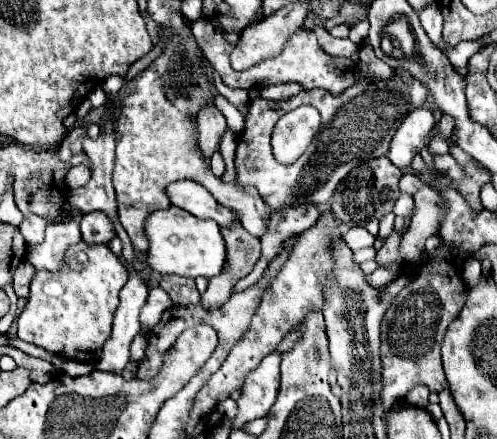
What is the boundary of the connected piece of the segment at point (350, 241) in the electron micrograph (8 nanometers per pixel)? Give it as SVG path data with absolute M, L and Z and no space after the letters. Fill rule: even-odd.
M351 228L351 230L347 230L345 232L345 242L347 242L347 246L351 246L351 250L355 252L355 250L361 250L361 248L373 248L373 244L375 244L375 236L373 234L369 234L365 228Z

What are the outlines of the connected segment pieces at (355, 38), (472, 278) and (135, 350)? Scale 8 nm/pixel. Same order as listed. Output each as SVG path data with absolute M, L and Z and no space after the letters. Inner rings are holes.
M365 20L365 22L359 22L359 24L351 26L349 40L355 42L355 44L363 44L363 42L367 40L367 32L369 32L369 24L367 24L367 20Z
M469 258L463 264L463 280L467 282L467 286L475 286L481 278L481 262L477 258Z
M139 332L135 338L133 338L133 344L131 344L131 360L133 362L139 362L143 358L143 352L147 348L147 338L143 332Z

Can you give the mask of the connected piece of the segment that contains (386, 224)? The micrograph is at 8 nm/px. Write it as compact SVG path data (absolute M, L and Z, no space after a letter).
M393 212L387 214L387 216L383 216L379 220L379 236L377 238L383 238L385 240L391 234L391 230L393 230L393 222L395 222L395 214Z

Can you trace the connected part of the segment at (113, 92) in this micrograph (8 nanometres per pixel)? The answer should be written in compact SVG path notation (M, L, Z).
M107 76L107 78L103 80L101 88L105 90L105 94L107 94L109 98L113 98L113 96L117 96L117 94L121 92L121 88L123 88L123 78L121 78L121 76Z

